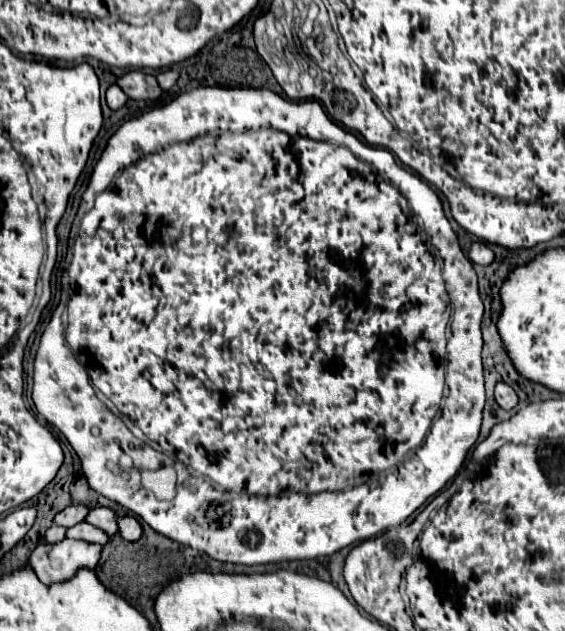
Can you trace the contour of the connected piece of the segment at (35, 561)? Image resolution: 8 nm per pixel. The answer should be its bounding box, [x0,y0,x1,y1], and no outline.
[29,539,101,583]

